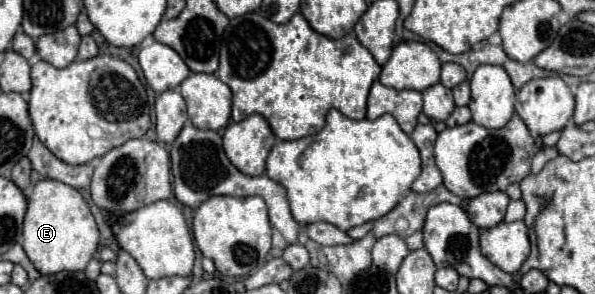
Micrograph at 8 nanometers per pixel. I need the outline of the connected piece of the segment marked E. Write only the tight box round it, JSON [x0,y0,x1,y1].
[22,179,99,275]

